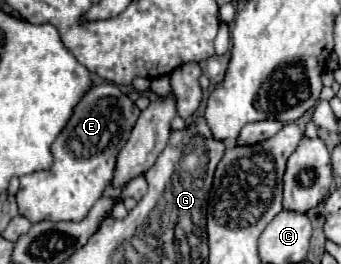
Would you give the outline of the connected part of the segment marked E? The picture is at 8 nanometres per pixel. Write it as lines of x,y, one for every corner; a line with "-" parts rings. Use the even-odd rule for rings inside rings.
104,82
90,86
76,104
68,124
50,146
54,156
50,170
32,172
20,178
20,190
16,194
20,216
28,218
32,224
42,220
82,220
82,216
86,216
108,186
116,154
126,144
138,114
140,110
136,104
124,92
120,92
116,84

